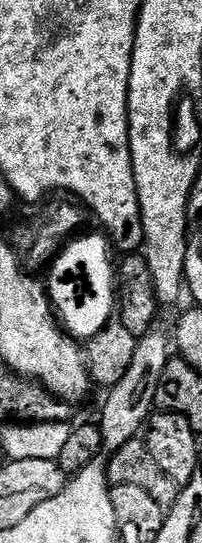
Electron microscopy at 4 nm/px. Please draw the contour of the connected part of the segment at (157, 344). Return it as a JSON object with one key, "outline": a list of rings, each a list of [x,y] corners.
{"outline":[[[154,329],[147,335],[138,338],[135,349],[135,361],[131,361],[131,369],[123,373],[123,381],[108,388],[105,408],[101,411],[99,426],[105,438],[105,451],[117,451],[127,441],[138,438],[143,428],[148,424],[150,415],[154,414],[155,389],[159,389],[159,377],[163,377],[163,369],[167,369],[167,361],[171,357],[171,339],[160,335],[160,330]]]}

